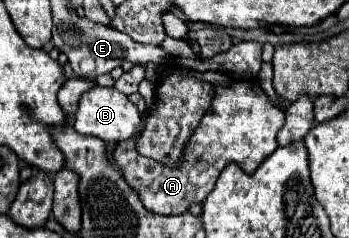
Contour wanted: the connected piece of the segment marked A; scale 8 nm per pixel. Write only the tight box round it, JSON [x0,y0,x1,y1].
[112,80,284,214]

